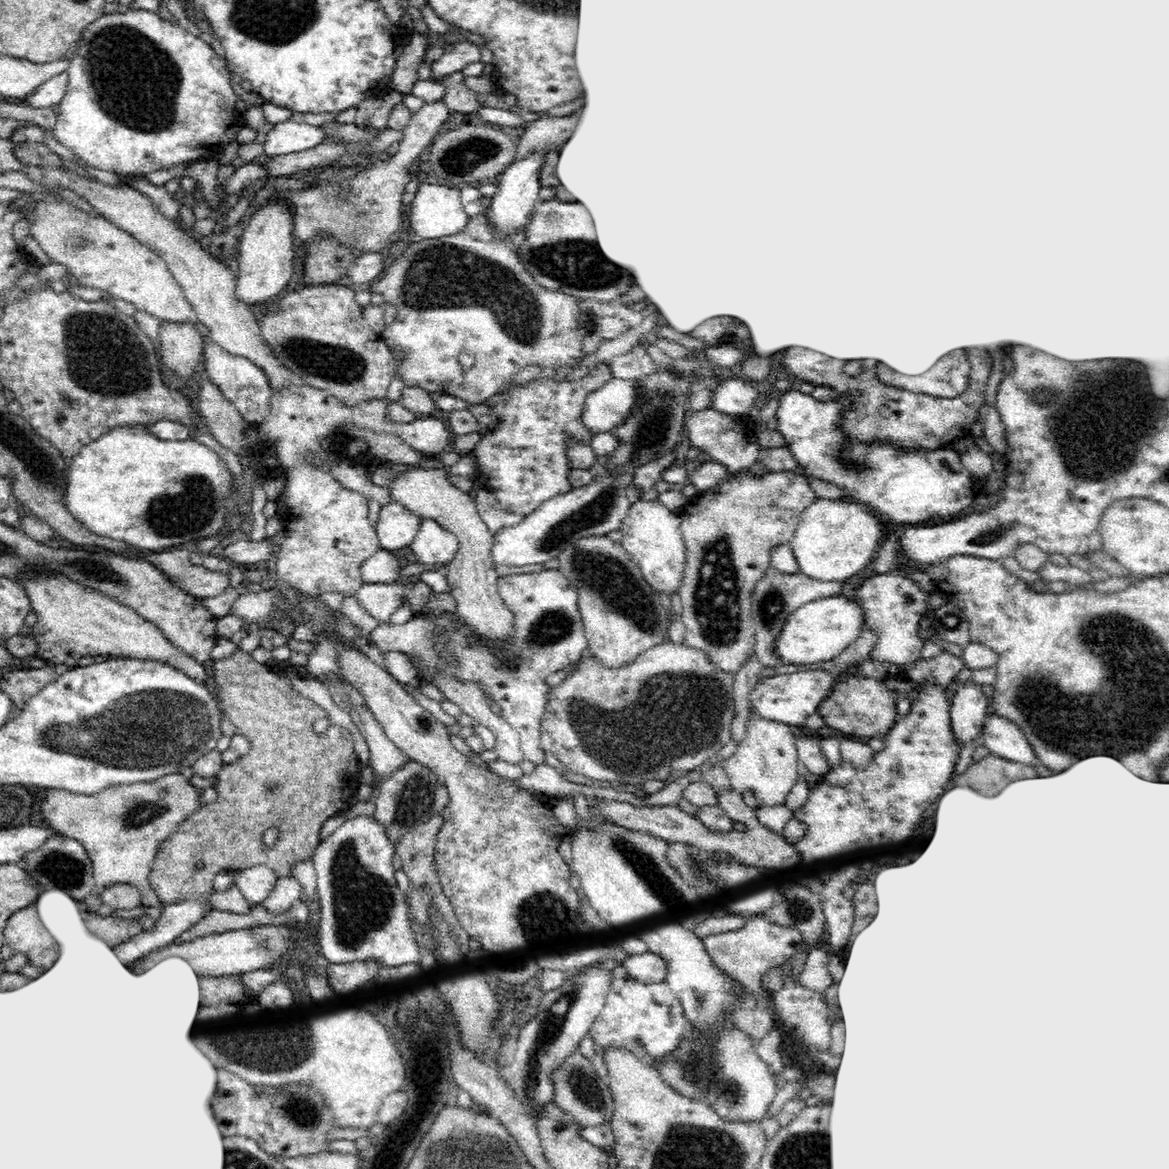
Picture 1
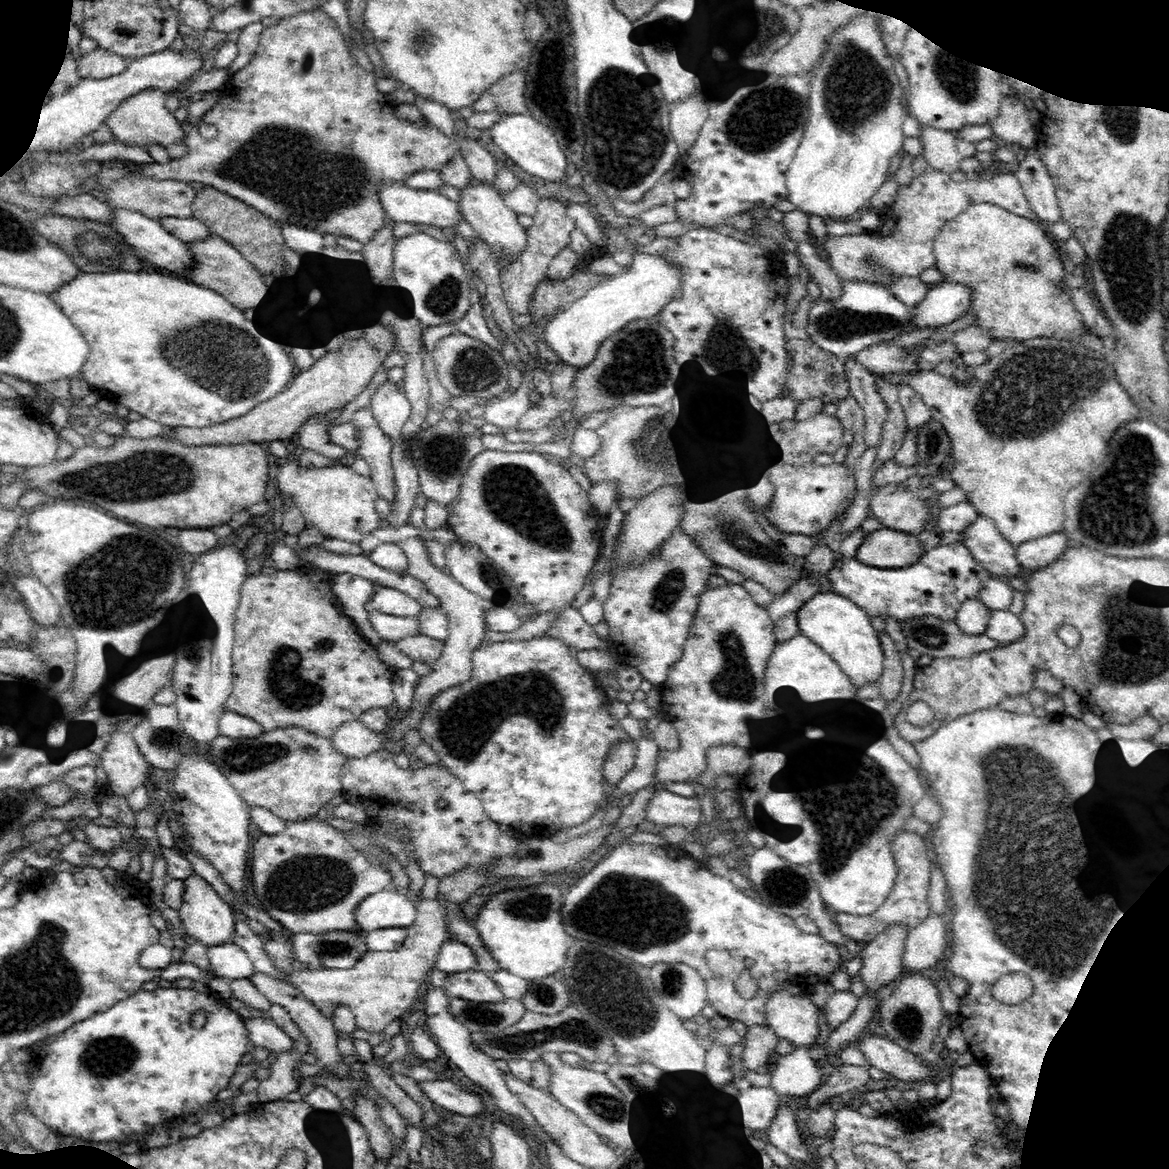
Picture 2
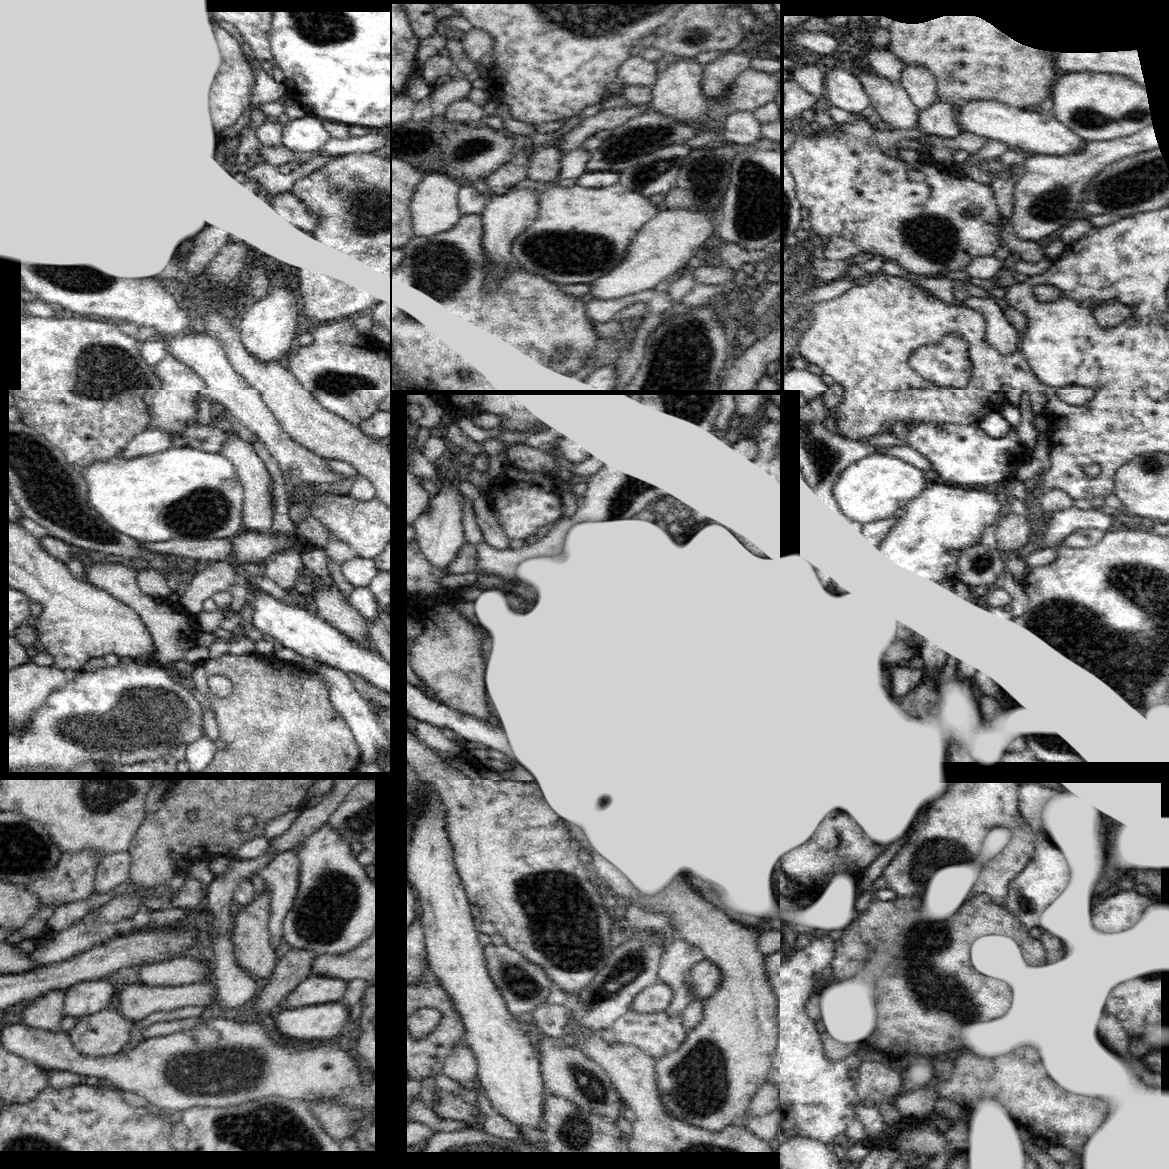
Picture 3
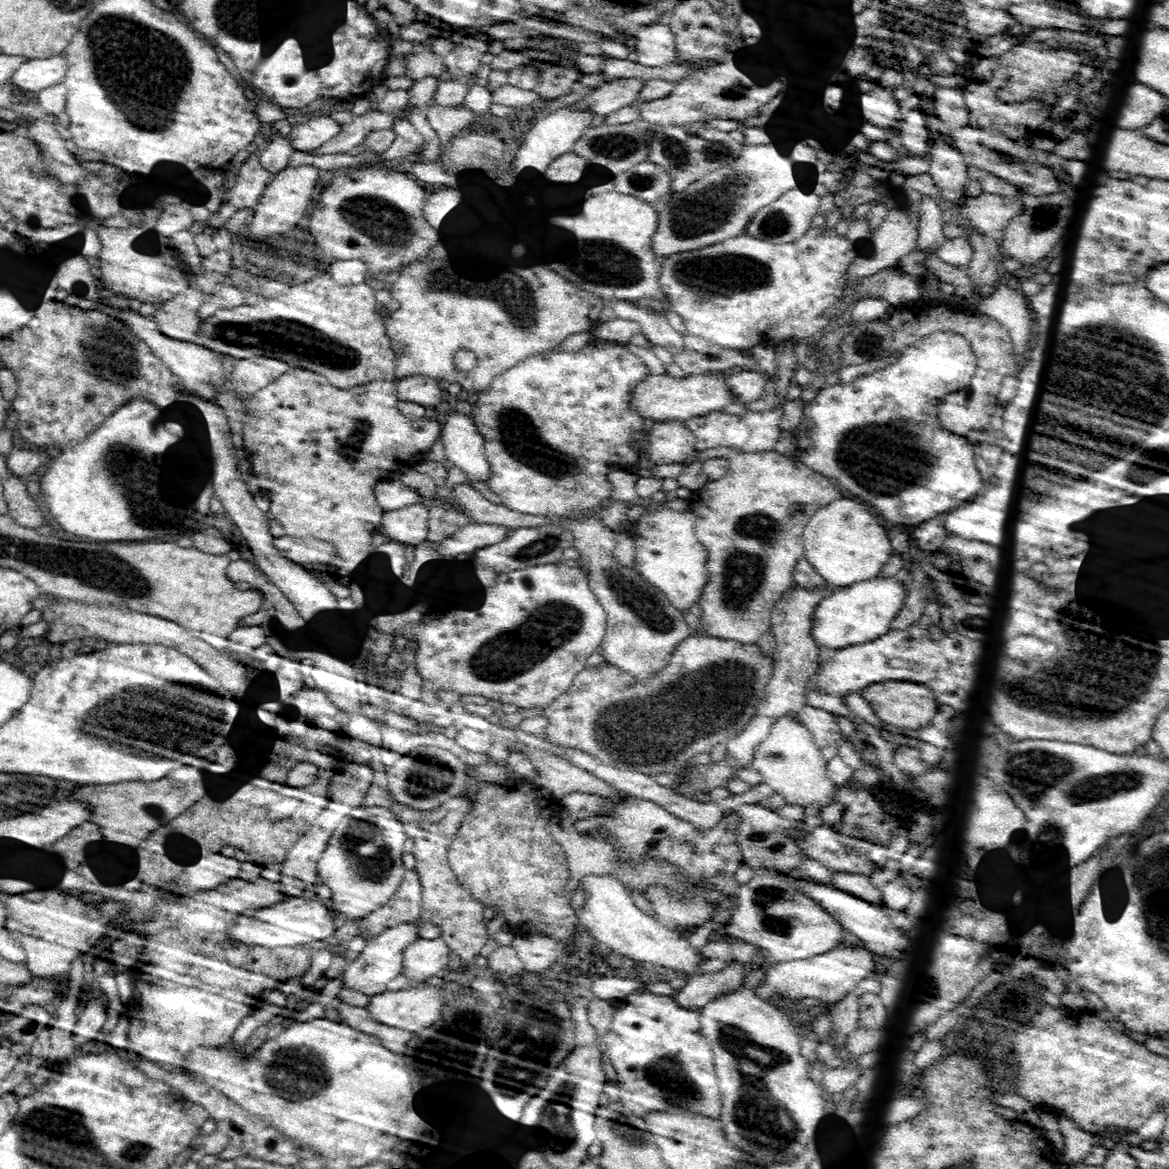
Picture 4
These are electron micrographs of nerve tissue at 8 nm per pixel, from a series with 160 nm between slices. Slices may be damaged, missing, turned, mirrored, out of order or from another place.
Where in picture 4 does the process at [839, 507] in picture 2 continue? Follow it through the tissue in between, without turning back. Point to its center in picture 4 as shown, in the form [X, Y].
[819, 722]

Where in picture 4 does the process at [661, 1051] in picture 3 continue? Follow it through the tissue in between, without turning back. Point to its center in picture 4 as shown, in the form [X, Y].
[662, 1062]

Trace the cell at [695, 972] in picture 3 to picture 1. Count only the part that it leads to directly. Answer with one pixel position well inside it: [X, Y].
[744, 956]

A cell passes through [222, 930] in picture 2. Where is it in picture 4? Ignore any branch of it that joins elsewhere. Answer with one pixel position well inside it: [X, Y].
[285, 197]

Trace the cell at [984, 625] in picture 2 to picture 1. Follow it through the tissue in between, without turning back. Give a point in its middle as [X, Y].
[968, 708]

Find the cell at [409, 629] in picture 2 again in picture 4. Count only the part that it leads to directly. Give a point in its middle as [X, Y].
[392, 494]

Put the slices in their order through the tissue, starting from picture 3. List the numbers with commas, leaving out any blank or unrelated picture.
3, 1, 4, 2

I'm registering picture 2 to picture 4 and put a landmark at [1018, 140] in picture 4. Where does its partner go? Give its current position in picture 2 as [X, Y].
[874, 1120]

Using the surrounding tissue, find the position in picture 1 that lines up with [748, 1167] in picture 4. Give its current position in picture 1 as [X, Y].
[712, 1146]

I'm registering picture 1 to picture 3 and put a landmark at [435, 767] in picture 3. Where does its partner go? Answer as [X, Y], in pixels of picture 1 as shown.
[435, 747]

